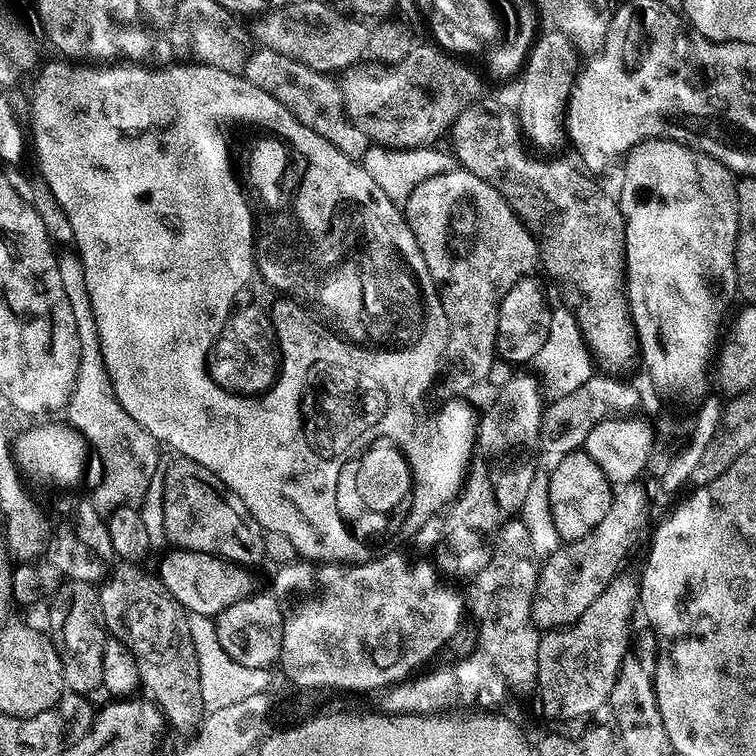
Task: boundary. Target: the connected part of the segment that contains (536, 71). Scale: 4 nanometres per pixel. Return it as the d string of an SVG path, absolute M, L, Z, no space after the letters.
M559 30L541 31L531 45L523 64L520 101L514 109L523 139L544 152L566 144L566 113L572 85L576 83L582 60L576 48Z

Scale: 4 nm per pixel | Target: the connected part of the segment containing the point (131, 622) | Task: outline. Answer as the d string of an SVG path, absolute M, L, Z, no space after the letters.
M120 562L109 571L99 585L100 605L105 629L121 640L138 662L140 683L147 699L168 718L176 736L190 732L195 736L206 709L202 702L202 686L198 678L198 658L194 642L190 642L188 612L166 590L159 575L150 573L136 562Z

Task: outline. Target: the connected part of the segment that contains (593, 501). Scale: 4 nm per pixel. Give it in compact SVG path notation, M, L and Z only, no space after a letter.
M571 452L566 454L557 464L551 465L550 478L550 514L554 518L554 526L558 526L561 541L577 540L594 530L606 510L610 510L614 485L602 474L598 462L590 458L587 452Z

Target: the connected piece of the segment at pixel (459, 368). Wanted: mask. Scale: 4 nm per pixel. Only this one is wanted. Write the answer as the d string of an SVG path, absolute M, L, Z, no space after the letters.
M458 167L450 173L435 174L434 177L426 178L420 185L414 187L414 192L410 194L407 201L402 205L404 219L407 220L410 230L414 234L414 238L418 242L418 250L422 252L422 258L426 262L426 266L432 275L432 281L436 283L439 288L440 301L448 315L448 323L452 329L448 340L448 356L452 359L452 365L448 368L448 384L453 388L453 393L466 394L469 388L480 384L492 372L492 363L498 360L496 347L496 331L498 330L498 314L499 306L503 300L503 296L507 294L512 286L520 278L525 277L531 273L532 267L537 267L538 264L538 245L532 235L528 232L528 227L524 225L523 220L514 214L514 210L506 202L506 198L502 198L502 194L498 190L494 190L494 186L490 186L490 182L486 182L482 178L474 178L474 174L464 171L463 168Z

